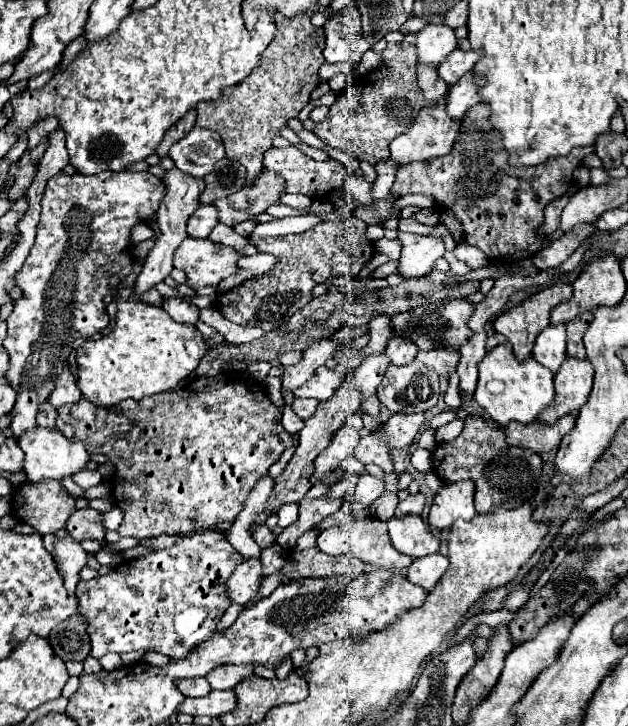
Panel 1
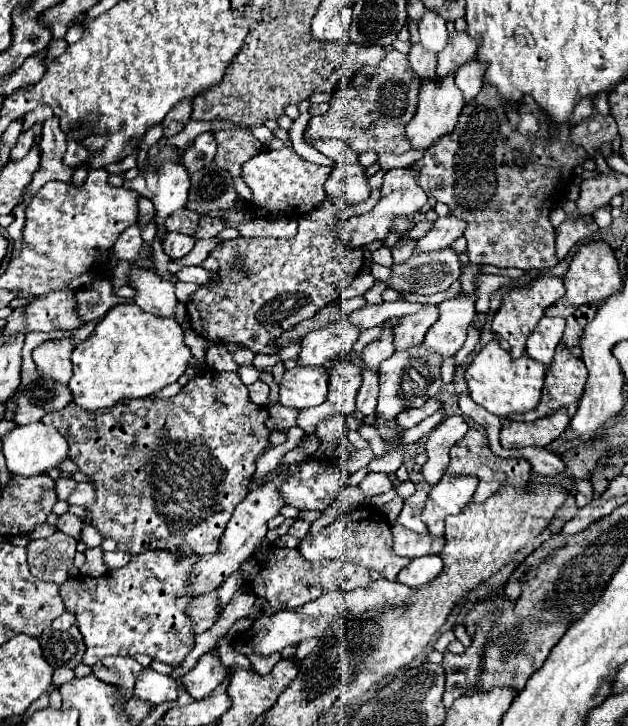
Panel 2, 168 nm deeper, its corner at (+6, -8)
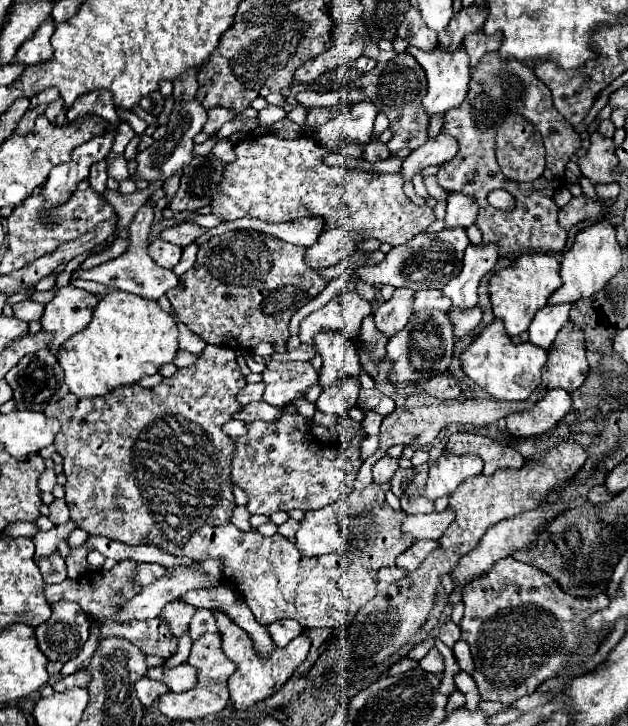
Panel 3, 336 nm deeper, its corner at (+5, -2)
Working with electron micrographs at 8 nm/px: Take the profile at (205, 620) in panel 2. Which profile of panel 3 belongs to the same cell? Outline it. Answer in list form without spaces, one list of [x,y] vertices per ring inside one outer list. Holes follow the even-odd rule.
[[[173,601],[161,609],[161,619],[165,619],[165,623],[169,623],[169,631],[173,631],[173,635],[181,637],[187,631],[189,621],[195,615],[195,611],[197,609],[187,603]]]

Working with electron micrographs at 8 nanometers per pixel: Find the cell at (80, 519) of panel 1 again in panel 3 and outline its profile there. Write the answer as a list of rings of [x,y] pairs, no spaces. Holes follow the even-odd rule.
[[[9,523],[1,533],[5,537],[33,537],[37,531],[37,527],[33,523]]]

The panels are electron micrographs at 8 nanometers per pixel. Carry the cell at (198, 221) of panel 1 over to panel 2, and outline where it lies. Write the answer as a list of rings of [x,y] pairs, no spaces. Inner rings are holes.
[[[168,233],[166,239],[164,239],[164,253],[170,257],[170,259],[182,259],[184,255],[190,253],[190,249],[194,247],[196,239],[192,235],[184,235],[184,233]]]

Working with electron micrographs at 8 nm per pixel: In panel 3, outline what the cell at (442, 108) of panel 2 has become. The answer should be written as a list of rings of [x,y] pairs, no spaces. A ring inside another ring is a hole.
[[[437,45],[433,51],[421,51],[415,46],[408,46],[406,52],[417,59],[417,63],[423,67],[427,73],[429,89],[427,95],[423,97],[423,107],[429,115],[435,113],[447,113],[451,107],[459,107],[461,99],[465,99],[469,81],[471,81],[471,71],[469,71],[469,57],[465,55],[465,47],[457,47],[457,51],[441,51]]]

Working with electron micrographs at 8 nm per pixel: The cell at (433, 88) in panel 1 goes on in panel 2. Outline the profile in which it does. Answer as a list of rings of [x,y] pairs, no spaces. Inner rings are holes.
[[[412,45],[410,53],[408,53],[408,61],[410,67],[414,71],[414,75],[424,83],[424,81],[436,81],[436,57],[434,53],[424,51],[420,45]]]

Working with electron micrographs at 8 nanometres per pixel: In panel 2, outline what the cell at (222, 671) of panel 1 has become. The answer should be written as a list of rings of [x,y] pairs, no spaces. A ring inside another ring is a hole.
[[[218,647],[210,649],[208,653],[204,653],[196,667],[186,673],[184,677],[180,677],[180,681],[186,685],[188,693],[194,699],[204,699],[208,697],[218,685],[222,685],[222,681],[228,677],[228,667],[222,663]]]

